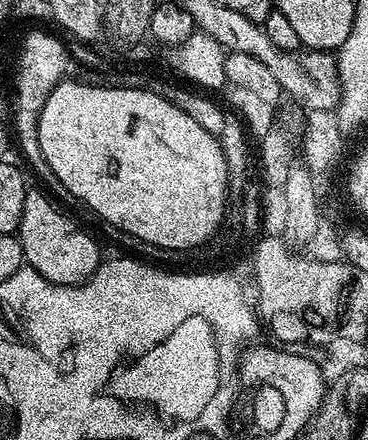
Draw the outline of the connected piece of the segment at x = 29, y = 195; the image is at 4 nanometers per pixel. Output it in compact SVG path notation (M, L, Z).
M27 188L24 211L20 215L17 239L22 245L25 264L46 281L57 285L81 285L98 270L100 245L94 242L72 218L61 213L40 190Z

